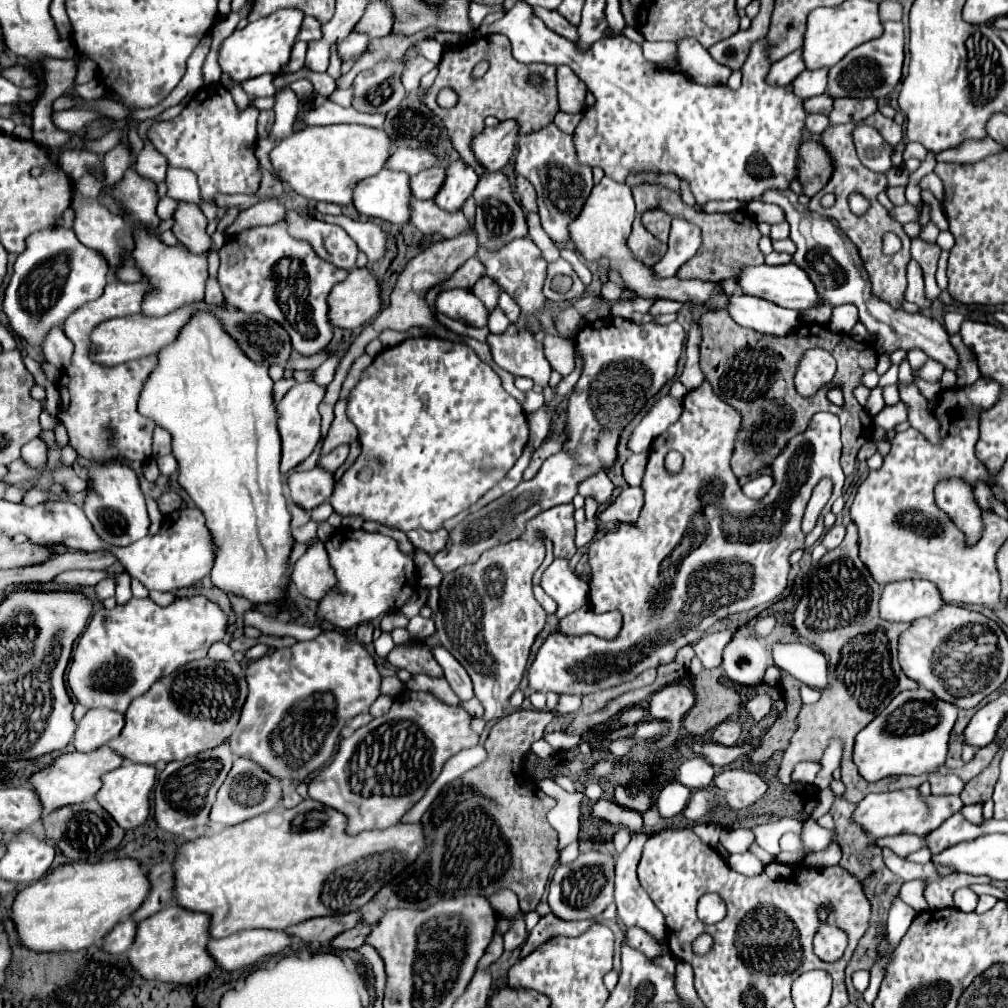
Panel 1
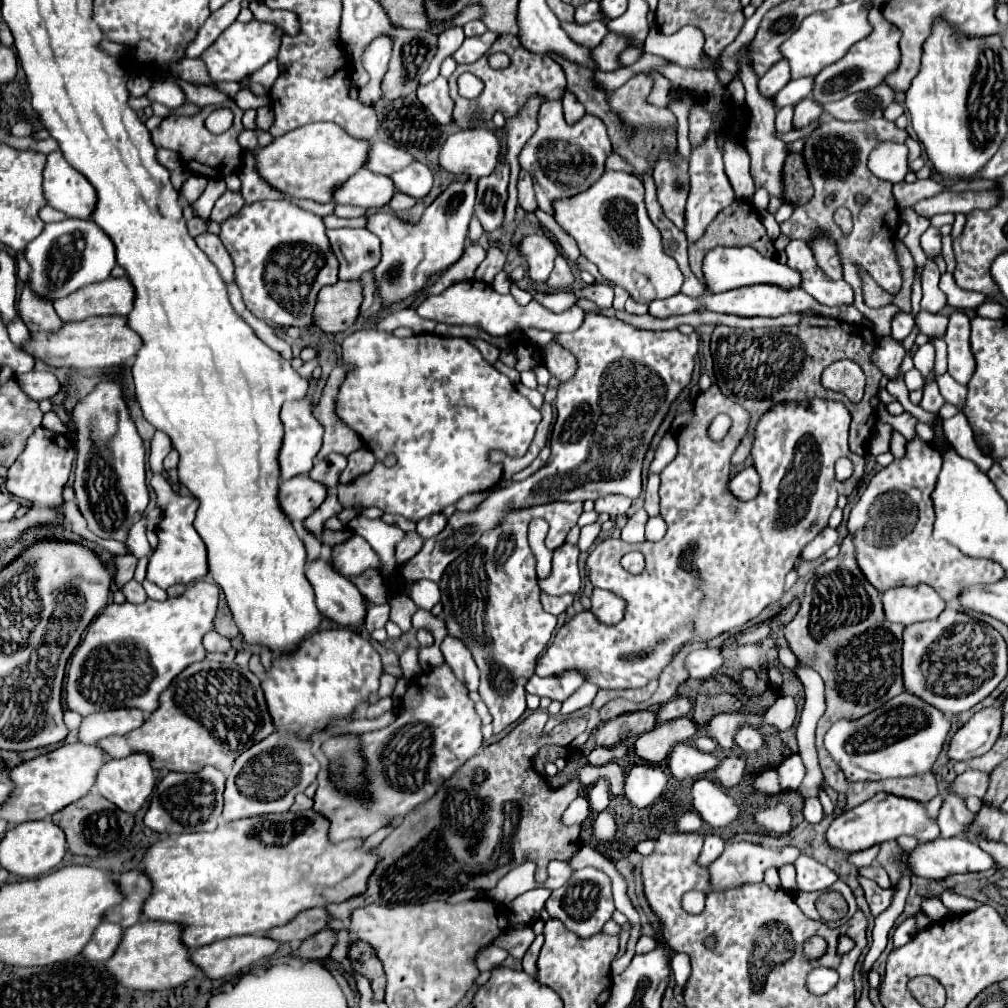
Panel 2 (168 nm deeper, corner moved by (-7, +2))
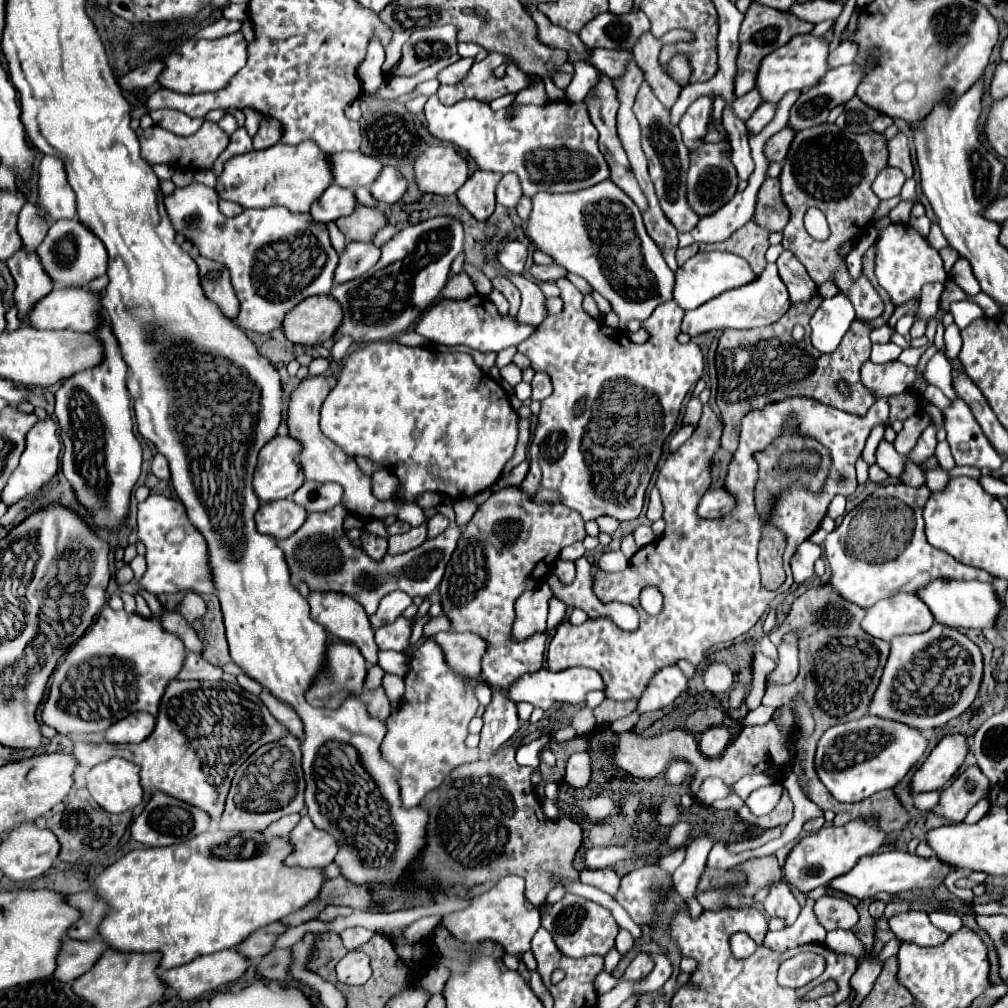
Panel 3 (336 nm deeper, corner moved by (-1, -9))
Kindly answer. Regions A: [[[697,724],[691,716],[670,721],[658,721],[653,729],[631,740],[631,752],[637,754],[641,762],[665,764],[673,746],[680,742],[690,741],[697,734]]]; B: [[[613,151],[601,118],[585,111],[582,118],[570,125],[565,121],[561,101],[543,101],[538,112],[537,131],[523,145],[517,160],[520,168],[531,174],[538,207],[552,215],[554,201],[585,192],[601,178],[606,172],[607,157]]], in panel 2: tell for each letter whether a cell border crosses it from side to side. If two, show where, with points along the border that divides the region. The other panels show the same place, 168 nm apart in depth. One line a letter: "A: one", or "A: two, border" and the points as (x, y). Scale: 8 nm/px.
A: one
B: one

